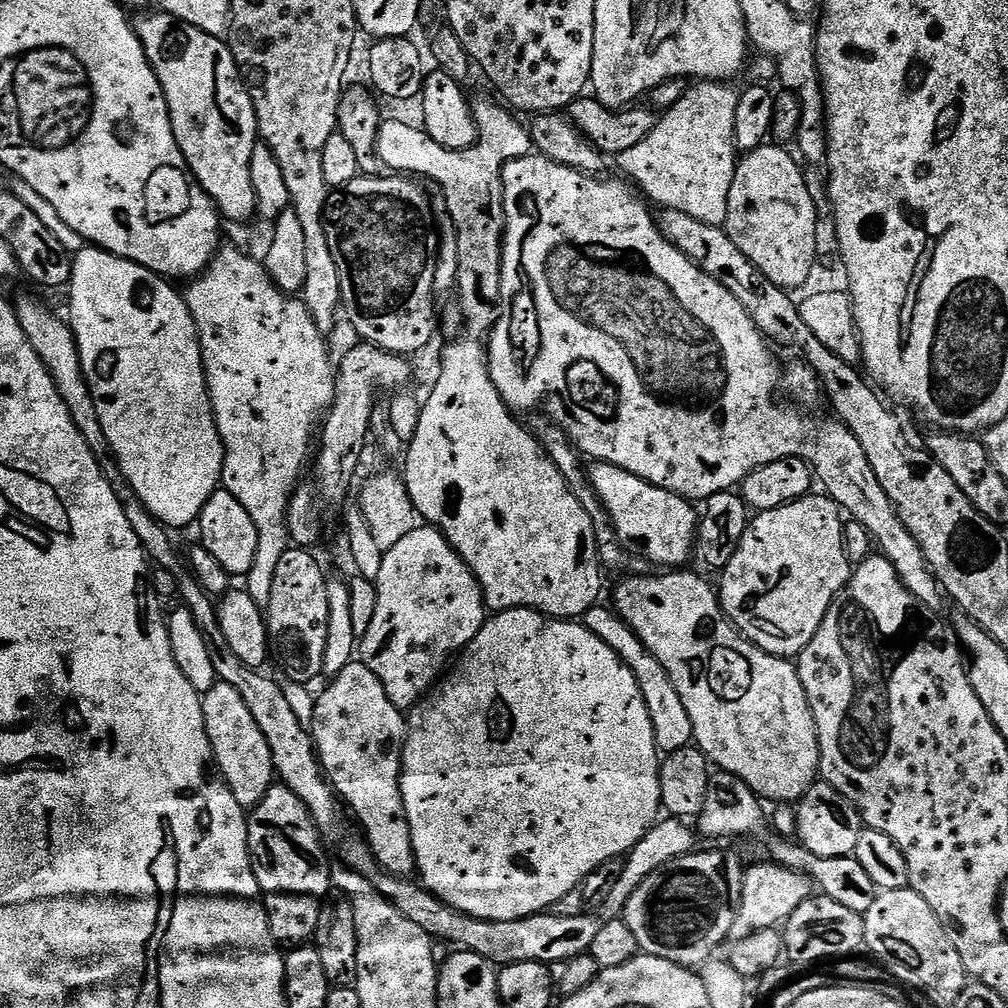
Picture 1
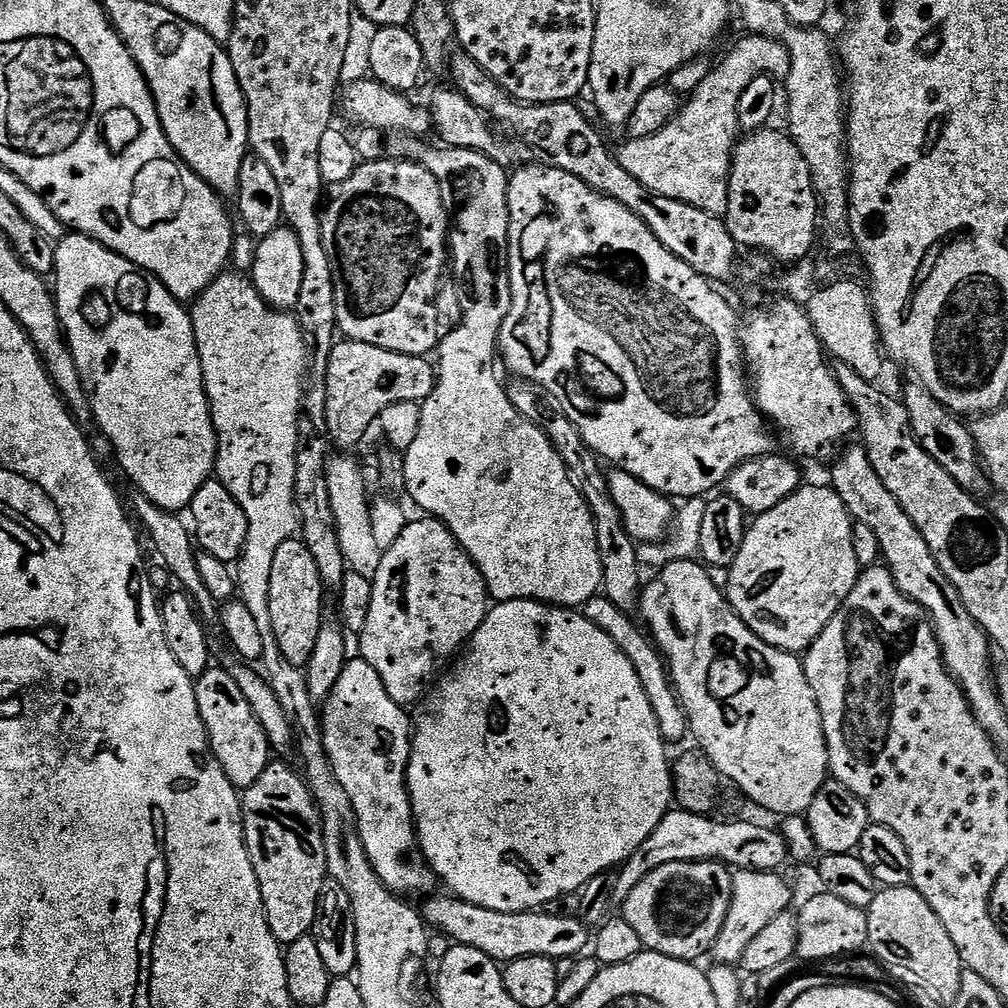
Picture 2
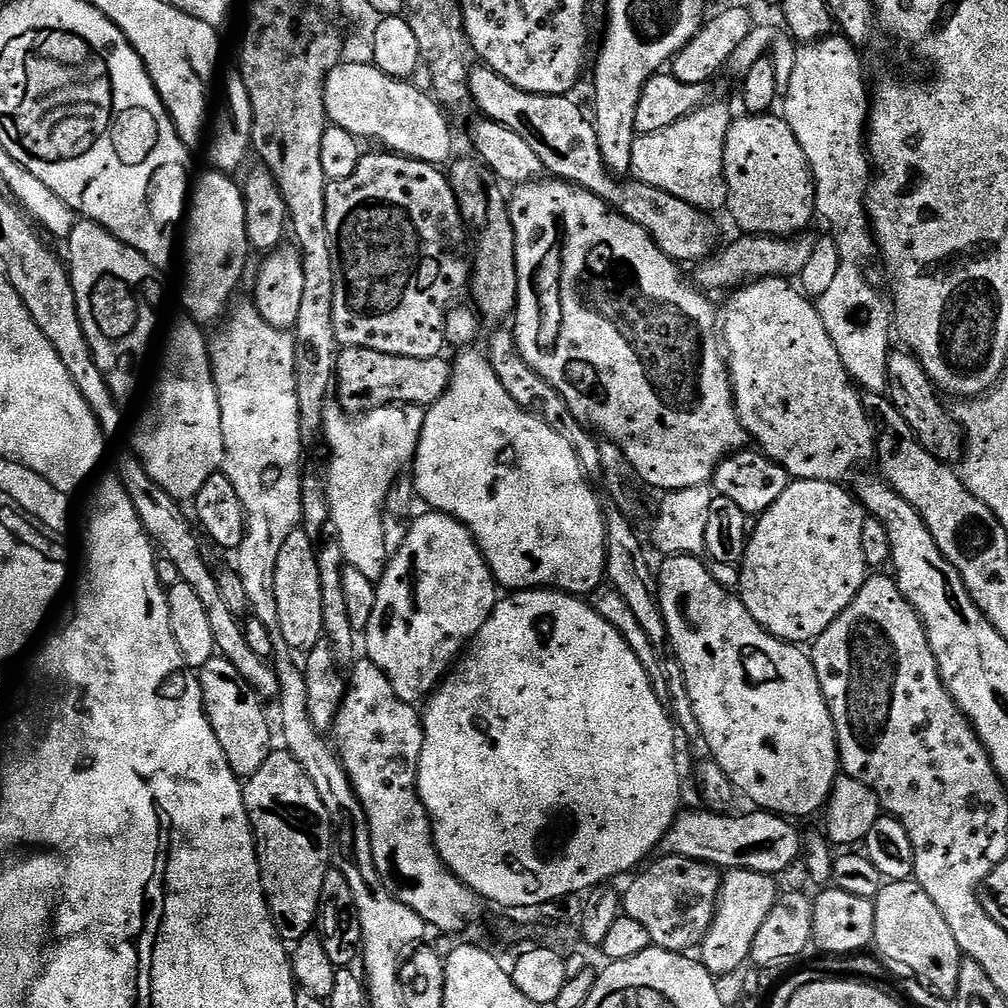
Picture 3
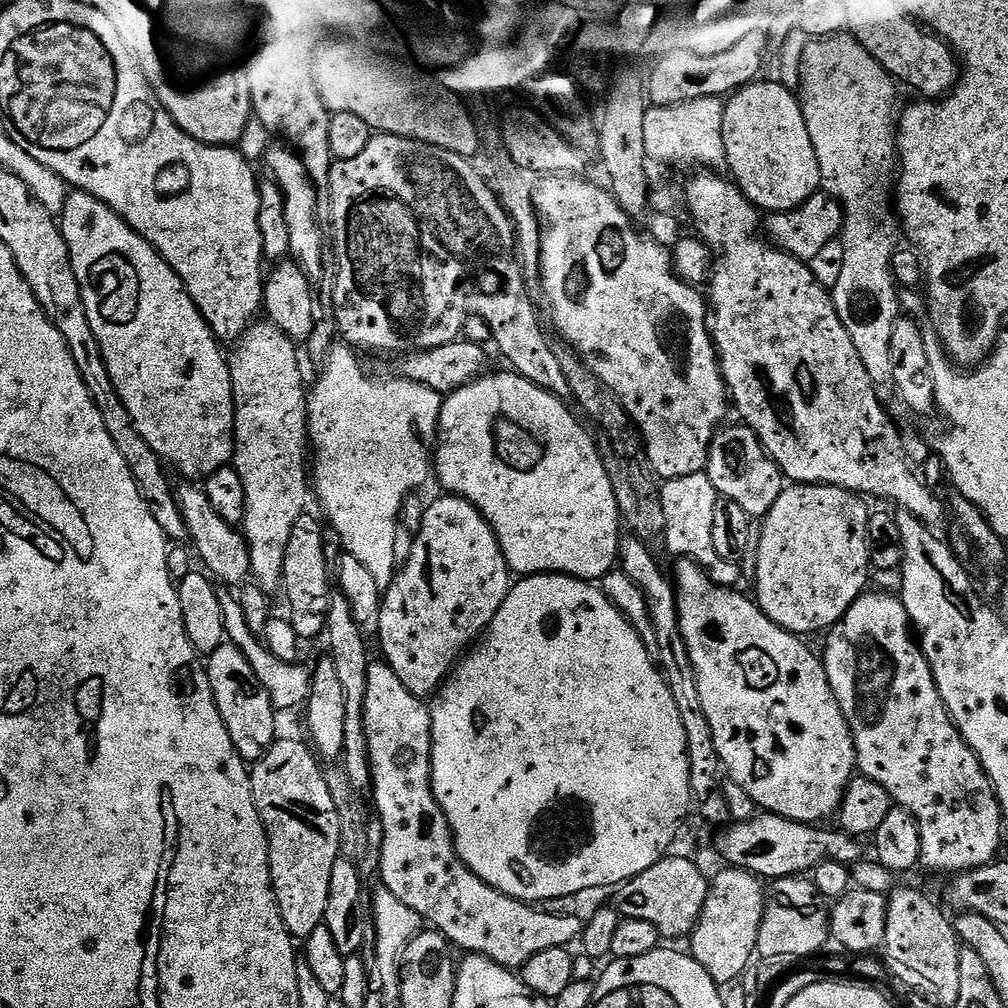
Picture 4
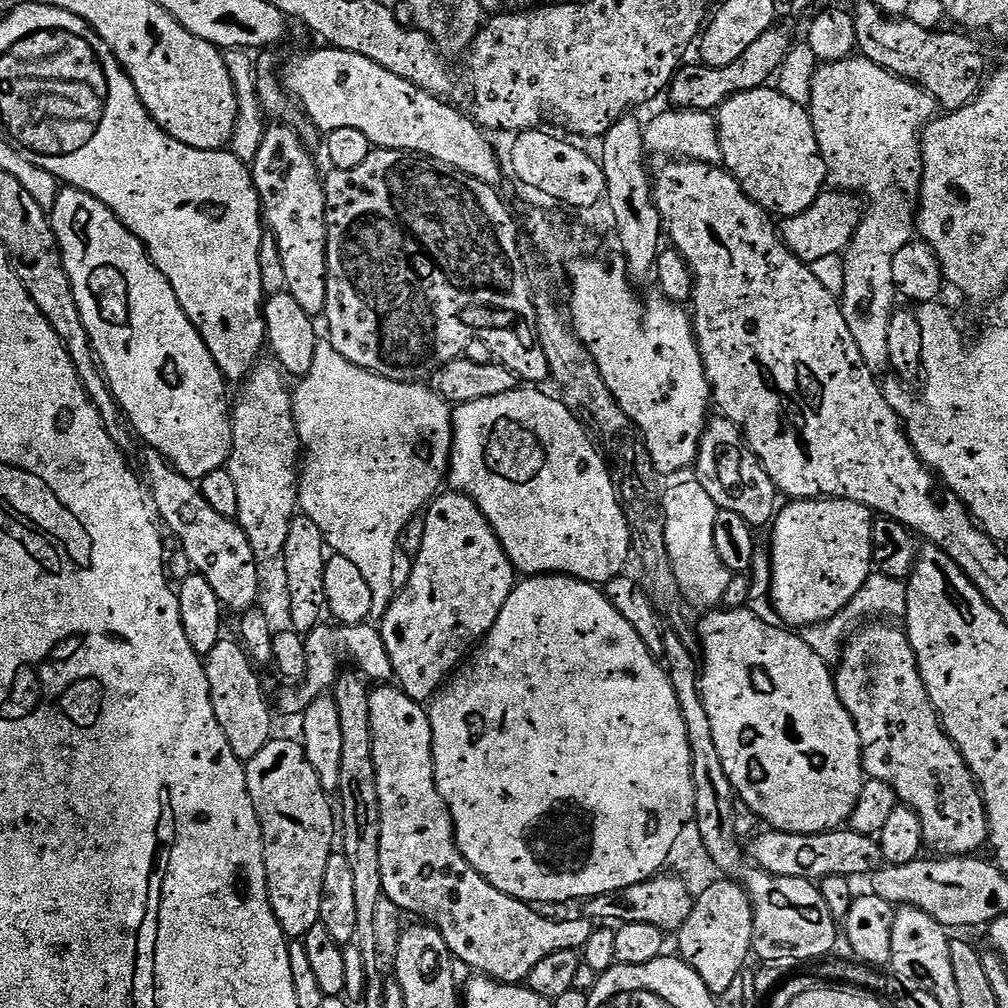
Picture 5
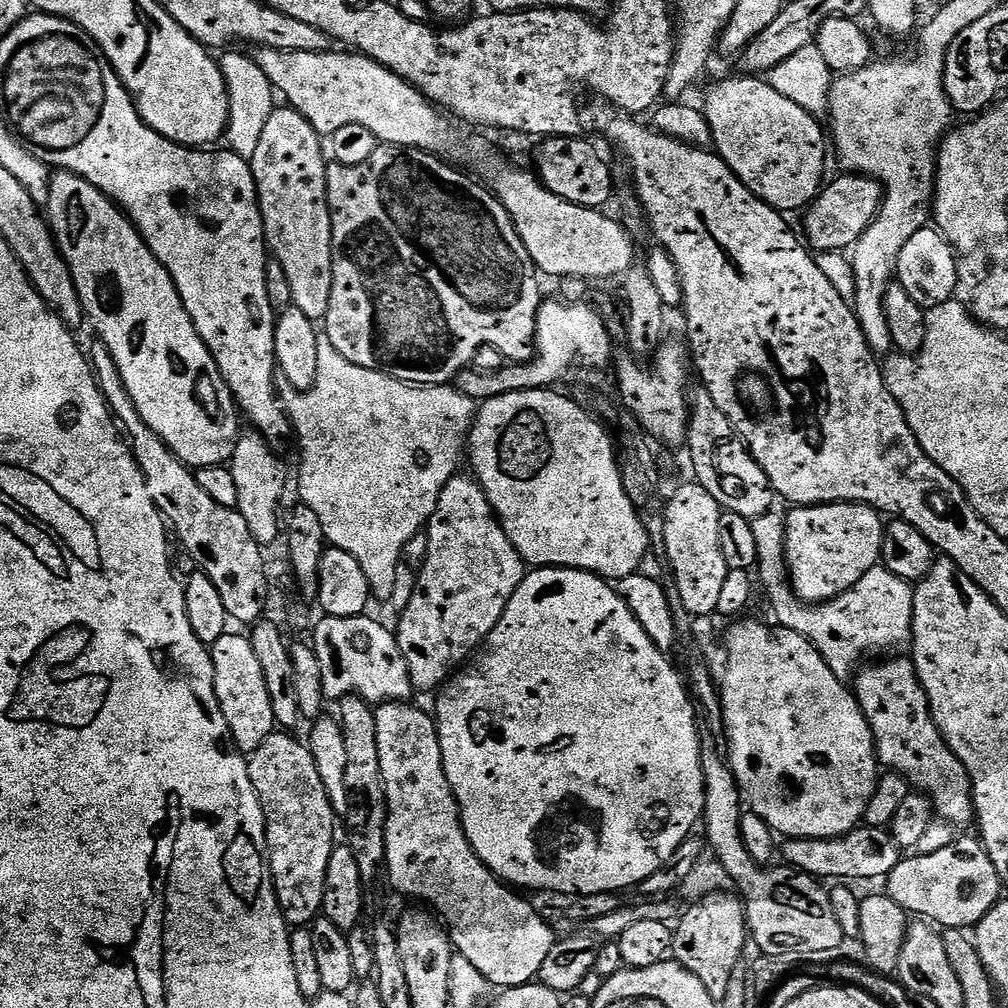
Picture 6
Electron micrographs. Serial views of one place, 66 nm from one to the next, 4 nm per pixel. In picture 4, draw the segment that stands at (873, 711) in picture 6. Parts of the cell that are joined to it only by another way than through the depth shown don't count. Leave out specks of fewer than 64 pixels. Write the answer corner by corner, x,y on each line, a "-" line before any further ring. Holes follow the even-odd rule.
884,590
865,591
864,595
859,596
850,606
850,610
846,610
846,614
838,624
832,627
827,636
828,641
824,644
824,652
822,651
826,678
830,682
830,690
834,694
834,698
848,723
848,729
852,735
852,745
856,747
856,766
859,775
868,780
873,780
878,786
882,786
888,792
893,805
897,808
904,808
916,820
916,825
920,828
919,867
921,869
929,868
932,872
959,874
972,872
976,868
984,868
987,864
993,863
997,859
996,851
999,850
1000,843
1002,843
1000,835
1002,816
998,806
998,798
994,794
990,778
982,770
974,750
970,750
970,746
960,736
960,732
952,722
948,707
944,705
942,698
938,694
938,686
934,682
934,674
930,670
928,660
924,657
924,652
920,648
917,637
914,635
912,620
908,616
904,603
895,595
889,594

